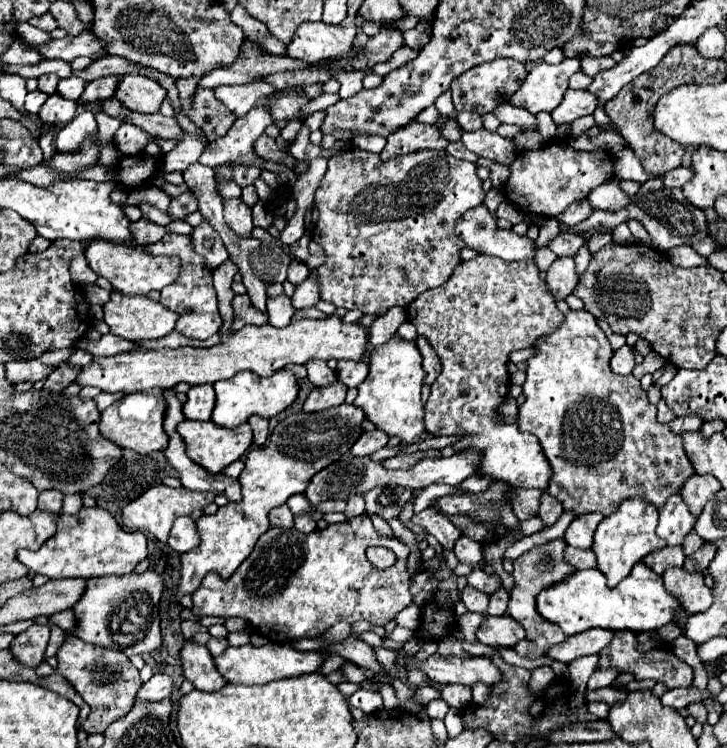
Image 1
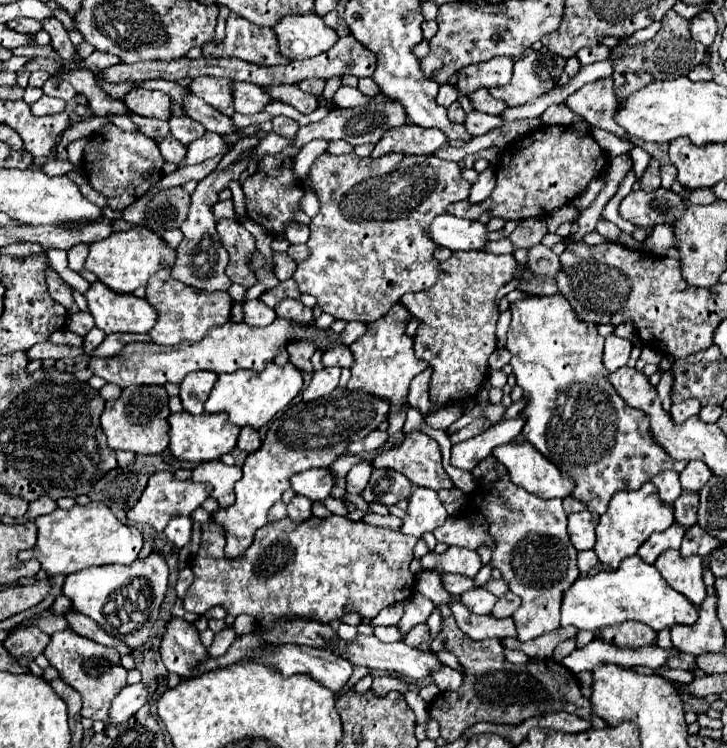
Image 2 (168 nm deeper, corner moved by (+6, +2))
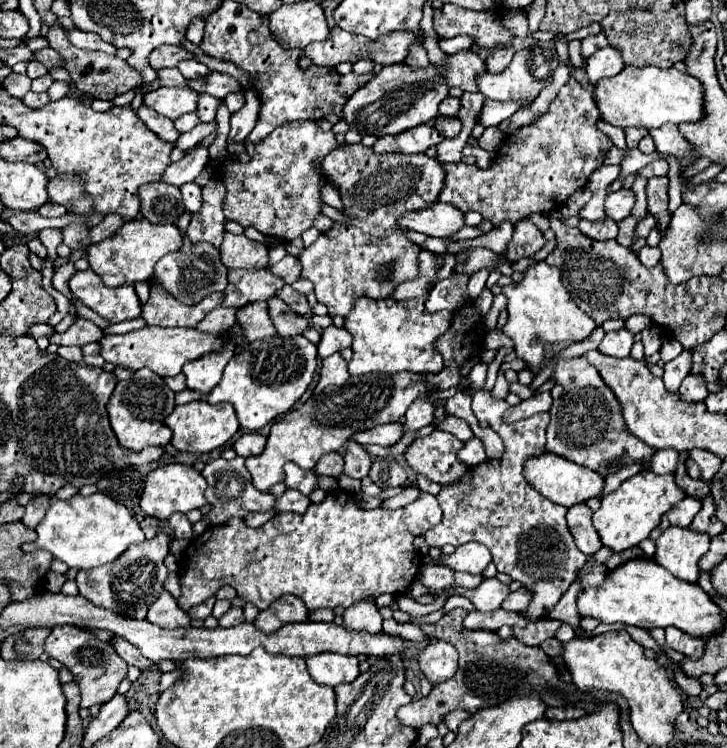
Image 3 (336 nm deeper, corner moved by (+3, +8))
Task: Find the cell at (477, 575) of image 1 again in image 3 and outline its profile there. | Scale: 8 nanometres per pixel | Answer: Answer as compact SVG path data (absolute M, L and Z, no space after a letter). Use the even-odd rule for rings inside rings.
M424 565L420 581L430 589L446 589L454 583L454 569L448 569L446 565Z

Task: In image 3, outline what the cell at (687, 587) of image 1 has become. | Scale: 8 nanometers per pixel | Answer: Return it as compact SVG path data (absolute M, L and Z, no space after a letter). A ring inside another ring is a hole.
M666 529L656 539L654 561L666 567L674 577L698 583L700 567L698 561L708 551L710 537L704 533L692 533L690 529Z

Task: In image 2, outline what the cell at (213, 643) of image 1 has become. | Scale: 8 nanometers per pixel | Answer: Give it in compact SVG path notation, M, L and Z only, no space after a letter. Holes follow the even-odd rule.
M225 627L223 631L215 633L215 641L209 647L209 655L211 657L221 657L223 653L227 653L227 649L231 647L231 643L237 639L237 633L233 627Z

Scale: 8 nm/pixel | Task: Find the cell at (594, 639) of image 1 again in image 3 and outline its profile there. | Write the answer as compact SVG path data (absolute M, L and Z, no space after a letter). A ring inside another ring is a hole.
M544 619L536 625L526 625L526 627L514 627L514 637L520 639L524 645L542 645L548 637L554 637L556 631L560 629L562 621L556 621L556 619Z

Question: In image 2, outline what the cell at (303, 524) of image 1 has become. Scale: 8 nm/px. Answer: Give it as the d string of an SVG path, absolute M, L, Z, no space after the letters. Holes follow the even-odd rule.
M295 495L291 499L291 503L287 505L287 511L289 511L289 517L295 521L295 523L301 523L301 521L307 521L311 517L311 501L301 497L301 495Z

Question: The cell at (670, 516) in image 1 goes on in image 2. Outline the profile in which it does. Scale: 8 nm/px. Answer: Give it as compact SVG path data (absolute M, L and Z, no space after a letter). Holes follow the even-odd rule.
M661 471L661 475L655 475L651 479L651 483L657 485L657 491L663 503L673 503L683 491L677 471Z

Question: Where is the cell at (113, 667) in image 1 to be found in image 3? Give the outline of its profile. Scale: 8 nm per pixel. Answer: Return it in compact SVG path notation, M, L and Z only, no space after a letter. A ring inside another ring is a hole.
M58 625L52 629L50 637L46 639L46 653L52 659L58 659L72 675L74 681L80 685L82 691L82 707L92 707L98 703L106 703L116 691L120 681L126 677L126 663L122 657L112 649L110 643L96 639L92 633L72 627L72 625Z

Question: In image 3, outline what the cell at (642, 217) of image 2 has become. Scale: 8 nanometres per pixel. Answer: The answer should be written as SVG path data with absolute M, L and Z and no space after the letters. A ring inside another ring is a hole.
M620 189L606 197L604 209L606 209L608 217L612 217L614 221L622 221L624 217L628 217L632 213L634 203L636 203L636 195L632 193L632 189Z

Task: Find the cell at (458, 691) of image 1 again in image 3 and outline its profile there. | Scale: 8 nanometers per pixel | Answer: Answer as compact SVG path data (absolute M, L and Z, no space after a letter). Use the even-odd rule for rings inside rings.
M430 641L418 655L422 673L430 683L448 681L458 669L458 653L450 643Z

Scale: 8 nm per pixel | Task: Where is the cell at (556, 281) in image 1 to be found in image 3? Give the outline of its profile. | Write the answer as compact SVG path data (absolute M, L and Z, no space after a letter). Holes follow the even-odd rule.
M518 221L514 225L514 237L508 245L508 259L518 261L522 257L532 257L546 245L544 235L538 231L538 227L530 221Z

